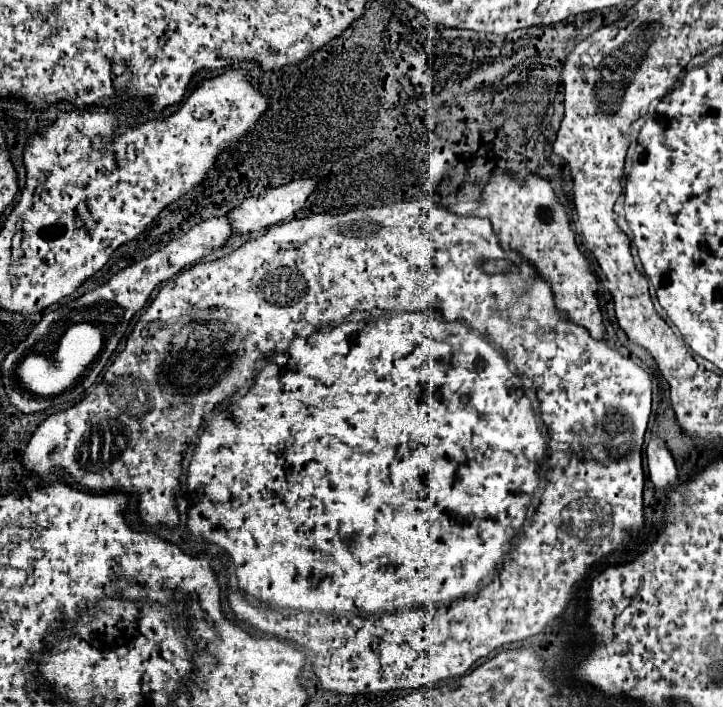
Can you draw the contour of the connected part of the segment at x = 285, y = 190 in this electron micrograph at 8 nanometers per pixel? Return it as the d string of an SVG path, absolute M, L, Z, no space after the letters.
M318 177L298 179L298 181L290 181L286 185L280 185L280 187L264 189L262 193L246 199L240 207L230 211L230 215L228 215L234 225L234 233L254 233L254 231L262 231L262 229L268 229L272 225L278 225L278 223L290 219L310 197L310 193L314 191L314 185L318 185Z

